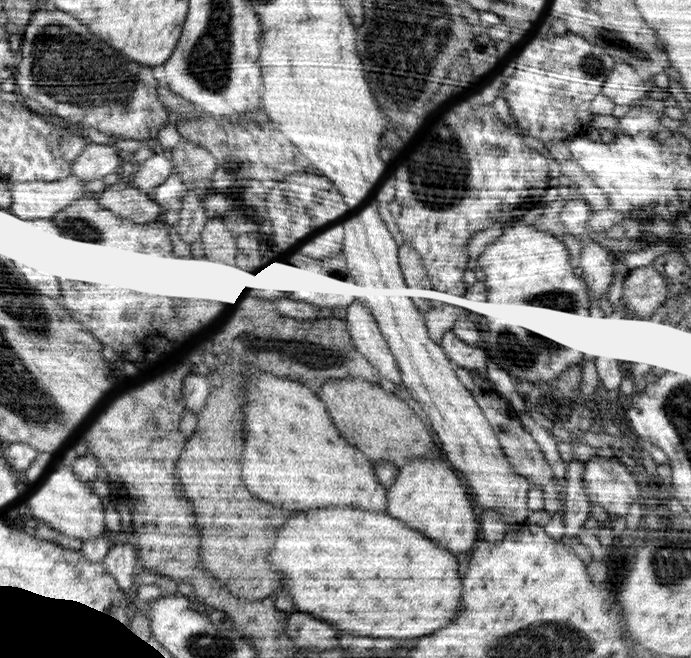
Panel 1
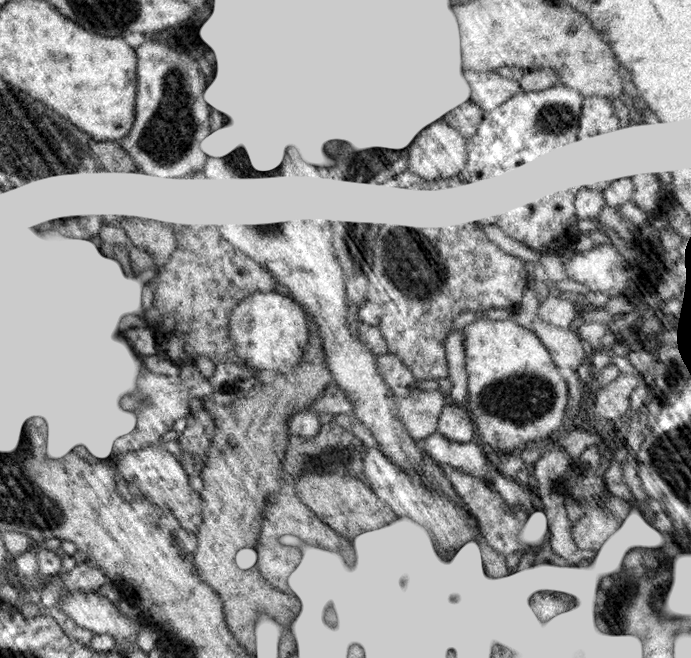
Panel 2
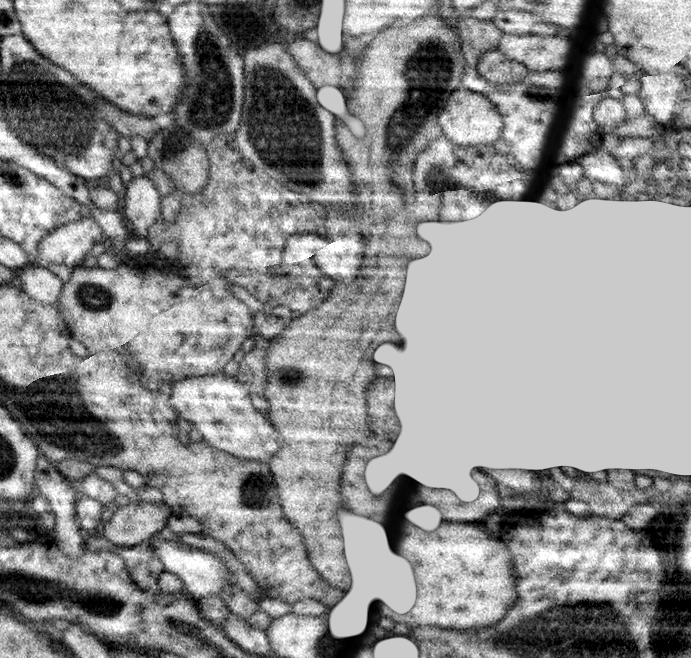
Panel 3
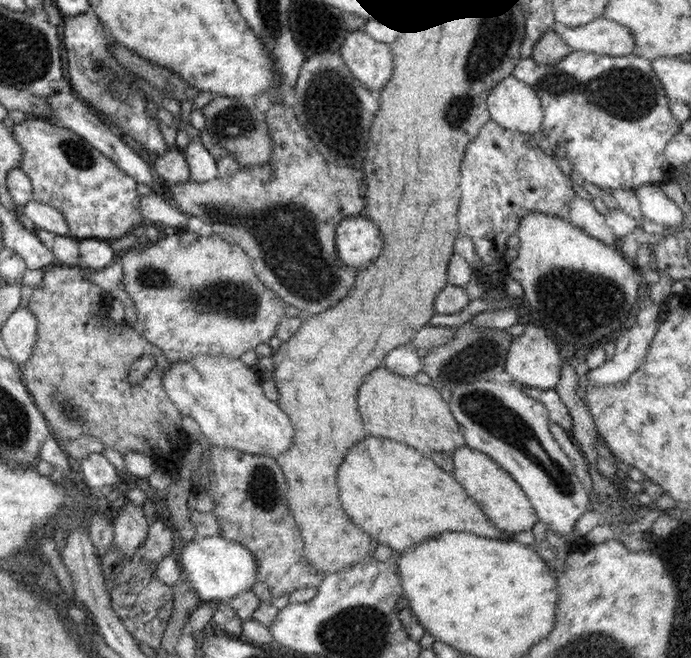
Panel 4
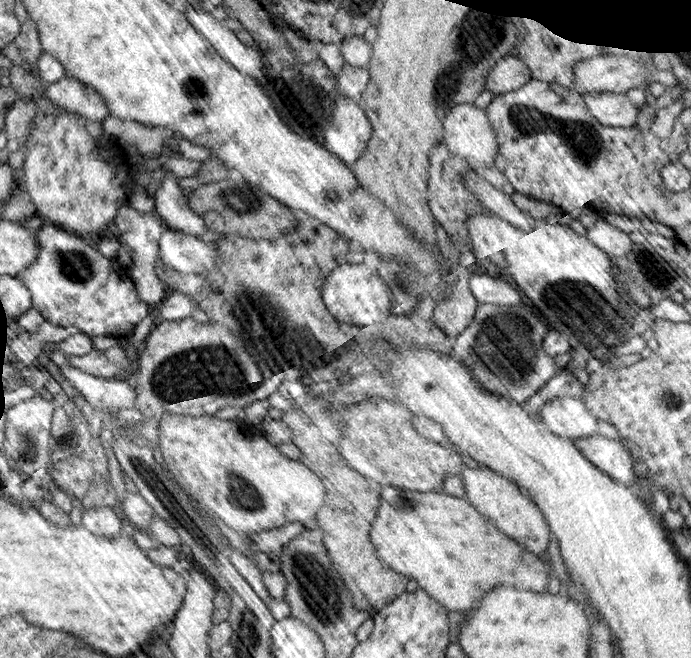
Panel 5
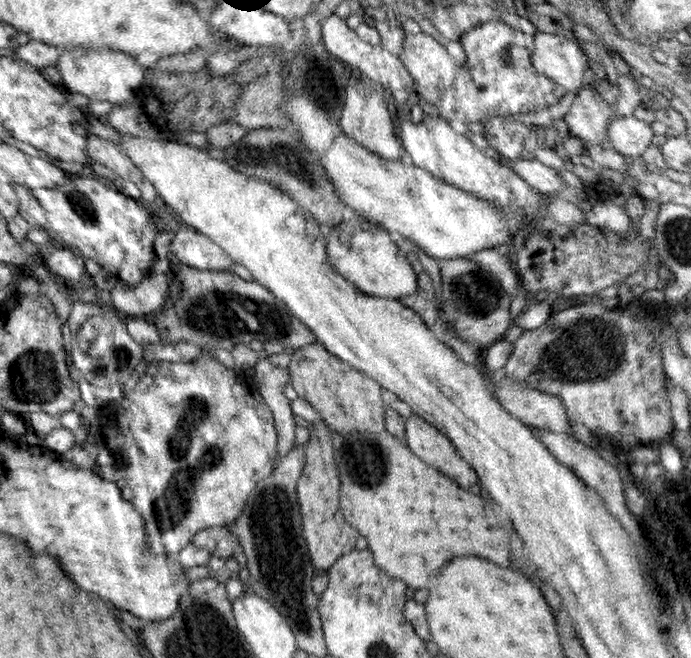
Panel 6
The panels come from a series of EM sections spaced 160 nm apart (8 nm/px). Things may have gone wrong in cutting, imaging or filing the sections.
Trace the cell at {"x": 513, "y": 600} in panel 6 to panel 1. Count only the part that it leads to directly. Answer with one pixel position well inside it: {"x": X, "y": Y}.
{"x": 369, "y": 577}

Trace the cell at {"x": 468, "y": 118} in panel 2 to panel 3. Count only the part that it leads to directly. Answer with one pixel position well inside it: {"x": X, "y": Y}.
{"x": 501, "y": 73}

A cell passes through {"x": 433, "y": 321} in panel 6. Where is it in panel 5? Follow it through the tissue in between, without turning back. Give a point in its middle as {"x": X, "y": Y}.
{"x": 455, "y": 313}

